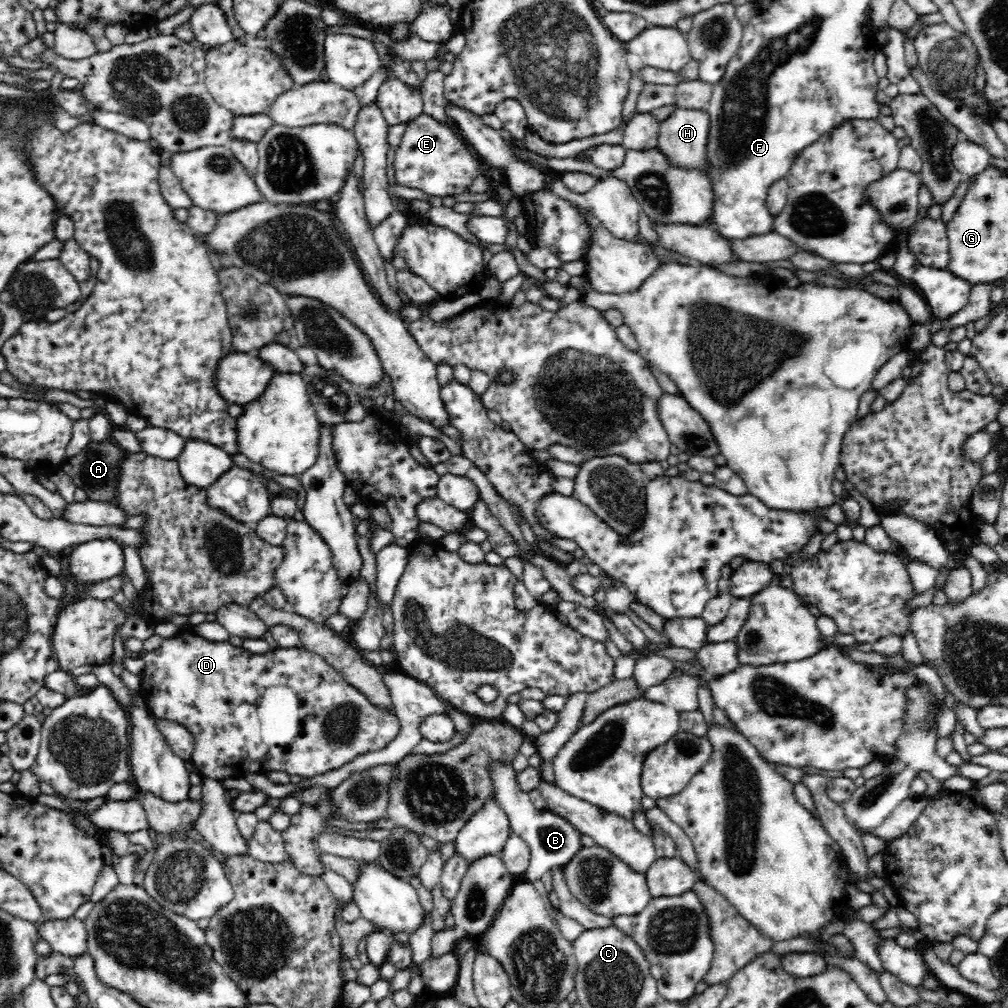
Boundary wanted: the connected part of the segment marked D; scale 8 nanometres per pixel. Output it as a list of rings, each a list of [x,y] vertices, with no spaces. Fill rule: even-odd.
[[[190,629],[163,640],[159,648],[144,651],[141,693],[160,720],[185,726],[195,738],[192,763],[202,777],[218,781],[249,774],[286,772],[305,779],[338,770],[358,756],[380,752],[402,730],[396,711],[378,706],[344,681],[340,671],[323,656],[304,647],[272,647],[262,654],[248,652],[230,641],[208,640]]]

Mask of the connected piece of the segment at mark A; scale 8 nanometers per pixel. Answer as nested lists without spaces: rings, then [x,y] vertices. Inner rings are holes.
[[[112,437],[99,441],[91,438],[78,454],[66,458],[62,463],[62,470],[74,481],[77,489],[84,490],[87,500],[114,503],[120,488],[122,462],[127,456],[128,453]]]

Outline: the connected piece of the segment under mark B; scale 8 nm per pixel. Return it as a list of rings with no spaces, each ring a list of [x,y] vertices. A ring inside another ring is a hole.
[[[492,766],[492,782],[496,785],[495,799],[507,814],[510,830],[520,835],[530,847],[531,859],[523,879],[534,883],[541,879],[542,874],[555,867],[563,868],[580,852],[582,845],[582,832],[577,830],[568,819],[554,813],[554,811],[538,809],[530,800],[529,793],[518,790],[516,784],[517,773],[512,766]]]

